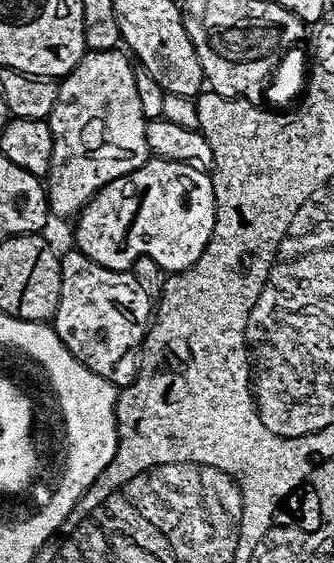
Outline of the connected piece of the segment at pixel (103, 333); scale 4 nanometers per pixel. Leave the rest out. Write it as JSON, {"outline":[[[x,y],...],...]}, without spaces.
{"outline":[[[79,250],[60,256],[60,301],[54,317],[58,338],[82,362],[117,389],[134,382],[137,361],[133,353],[144,342],[154,316],[154,300],[131,271],[110,270]]]}

